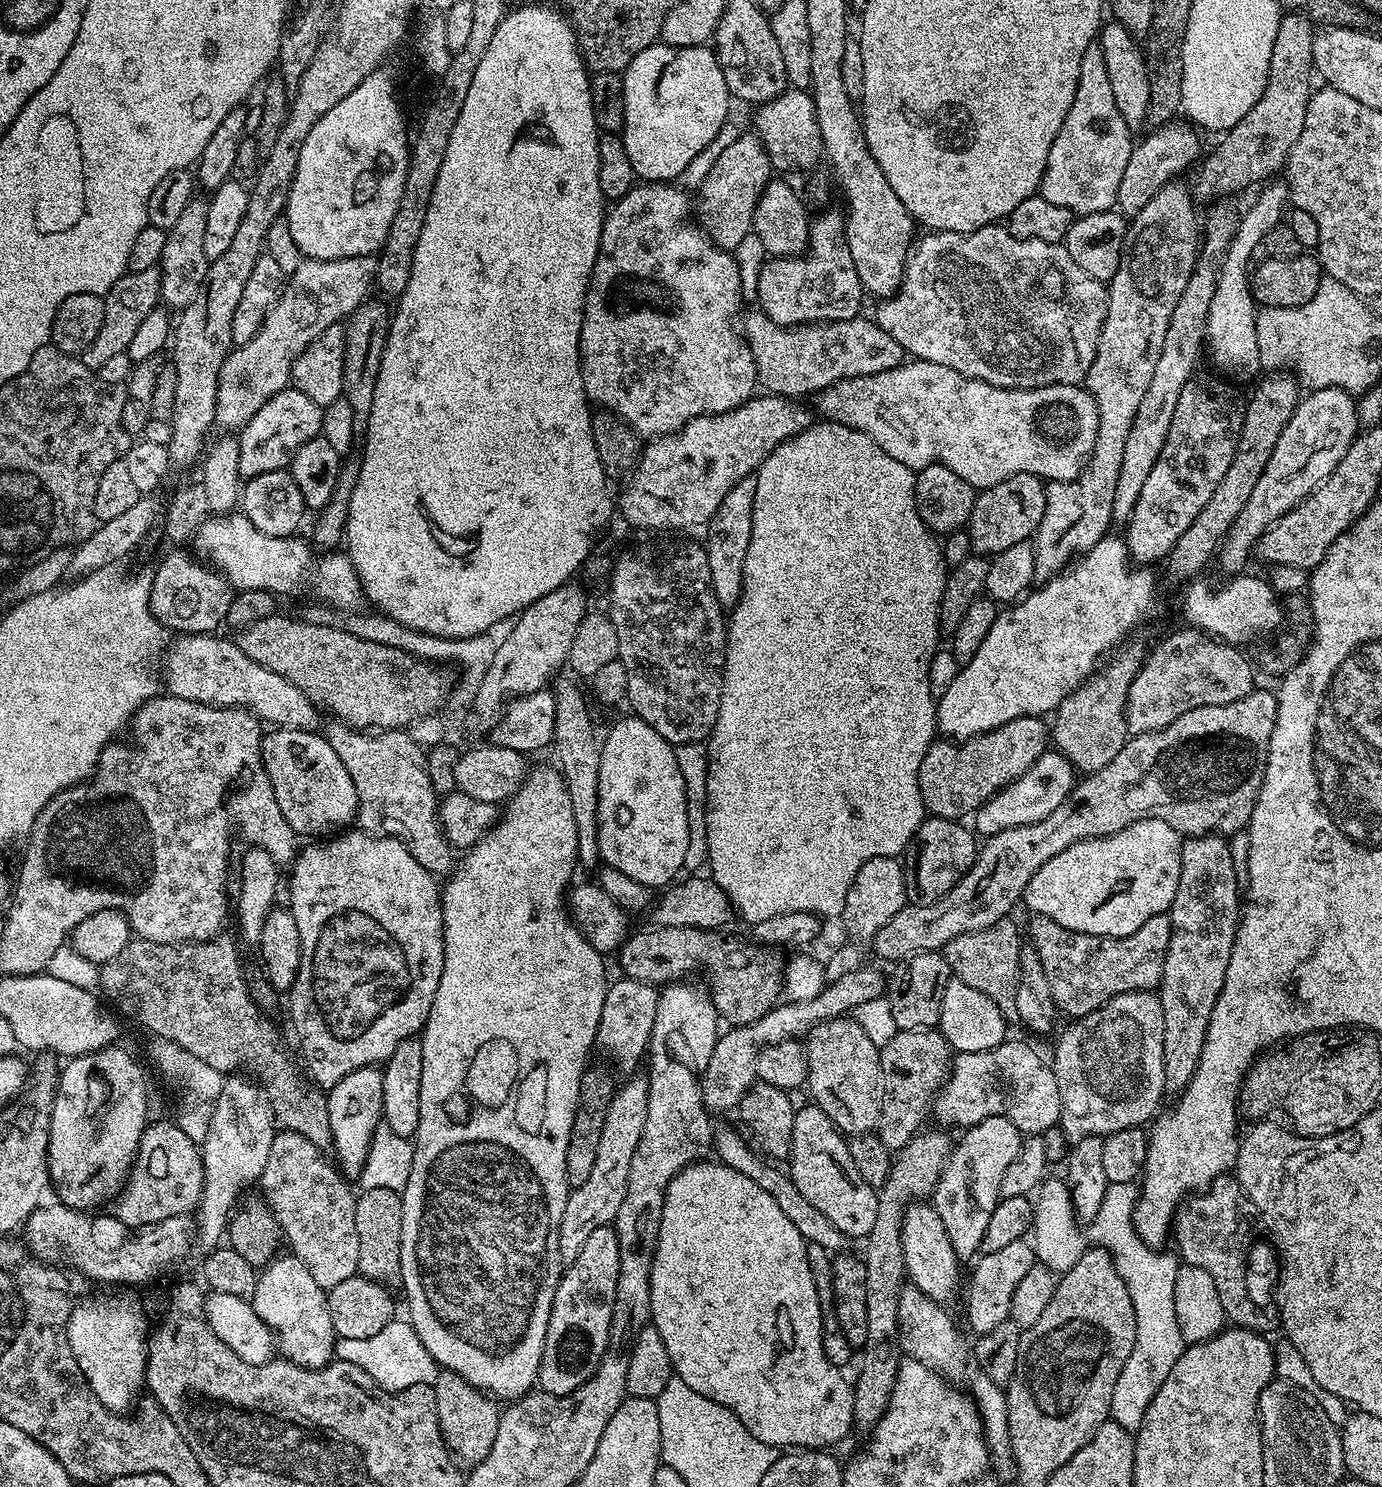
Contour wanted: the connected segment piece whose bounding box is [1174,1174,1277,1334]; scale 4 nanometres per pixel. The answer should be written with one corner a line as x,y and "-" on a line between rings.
1228,1174
1189,1195
1174,1217
1175,1251
1183,1263
1198,1266
1214,1278
1214,1290
1218,1290
1218,1298
1222,1298
1224,1315
1235,1327
1272,1334
1277,1331
1276,1312
1272,1312
1272,1280
1252,1280
1252,1272
1248,1272
1248,1264
1244,1264
1244,1256
1253,1252
1254,1244
1240,1213
1240,1200
1242,1204
1240,1183

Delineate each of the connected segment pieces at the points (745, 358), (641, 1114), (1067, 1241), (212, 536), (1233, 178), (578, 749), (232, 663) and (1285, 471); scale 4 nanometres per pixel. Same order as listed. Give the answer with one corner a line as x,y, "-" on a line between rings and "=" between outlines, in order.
640,182
622,199
615,201
607,209
604,217
602,238
598,242
598,258
594,262
588,293
584,299
584,321
580,327
580,369
587,399
593,405
600,404
596,406
620,417
641,438
655,438
677,432
696,416
721,416
723,412
734,410
752,399
758,388
754,354
748,343
744,341
743,331
738,327
738,321
742,316
738,262
733,253
723,252
711,238
705,235
699,223
692,221
691,224
688,221
688,212
690,216
690,196
689,200
688,196
689,193
685,189
672,182
=
632,1074
625,1084
621,1083
606,1110
606,1122
602,1126
602,1135
598,1141
598,1155
594,1161
594,1170
582,1186
568,1193
566,1210
562,1210
562,1226
558,1230
558,1250
561,1261
571,1262
578,1258
582,1245
590,1239
590,1234
598,1226
606,1226
615,1221
618,1206
626,1198
626,1182
630,1178
630,1161
634,1150
638,1150
638,1138
642,1138
642,1126
646,1126
646,1102
648,1101
648,1077
644,1074
=
1048,1178
1034,1196
1030,1233
1037,1261
1051,1272
1068,1272
1087,1248
1104,1248
1111,1254
1122,1282
1126,1282
1134,1302
1134,1350
1130,1350
1130,1358
1126,1358
1126,1366
1122,1366
1122,1374
1118,1374
1108,1415
1118,1426
1129,1430
1140,1427
1142,1418
1146,1418
1146,1406
1150,1406
1154,1394
1162,1390
1162,1382
1166,1382
1170,1370
1174,1370
1174,1362
1178,1362
1186,1347
1182,1330
1178,1330
1178,1314
1174,1314
1174,1281
1178,1278
1181,1261
1171,1251
1160,1252
1164,1250
1147,1244
1136,1233
1132,1212
1139,1198
1140,1190
1135,1183
1109,1184
1098,1214
1080,1229
1067,1183
1063,1179
=
212,514
190,544
201,561
215,568
228,579
233,589
240,592
262,590
283,598
296,596
303,588
312,588
317,601
326,602
344,614
355,613
364,600
364,591
360,589
360,579
352,559
343,551
328,550
316,560
313,545
307,539
299,538
296,534
288,537
264,534
243,514
=
1285,11
1274,38
1274,50
1270,50
1268,84
1262,90
1262,98
1254,102
1244,120
1223,133
1221,140
1224,141
1209,156
1207,153
1195,169
1190,192
1197,201
1232,198
1228,196
1251,184
1267,181
1272,178
1267,176
1287,165
1292,147
1302,134
1302,126
1306,126
1306,106
1314,91
1312,76
1314,80
1314,25
1302,12
=
560,674
553,679
550,691
554,694
554,738
556,760
564,778
566,792
570,794
570,806
574,809
574,826
578,830
579,867
596,870
601,867
598,850
598,766
600,765
601,741
596,740
596,728
592,725
592,712
584,692
575,684
571,675
=
180,634
175,639
176,641
173,644
171,641
167,645
166,651
162,656
162,684
171,695
193,700
194,702
202,702
203,704
216,704
219,708
247,708
248,711
253,712
265,725
275,726
276,728
297,728
298,730
310,732
321,727
319,725
321,713
318,711
316,705
310,702
310,698
306,698
306,694
302,694
302,690
298,690
298,686
294,686
294,682
282,678
282,674
274,674
270,670
266,670
266,666
254,662
254,658
246,658
246,654
242,654
242,650
236,645
235,639
228,638
228,640
223,640
220,634
=
1318,388
1309,391
1307,395
1297,404
1290,422
1278,434
1278,446
1274,446
1274,454
1270,454
1270,462
1266,462
1266,470
1262,470
1262,478
1258,478
1258,486
1254,486
1254,494
1250,494
1250,502
1246,502
1242,514
1234,522
1234,526
1224,537
1224,543
1218,549
1218,564
1228,571
1228,574
1236,574
1248,564
1248,559
1254,556
1254,549
1258,541
1273,524
1276,524
1297,504
1303,504
1304,499
1309,496
1318,485
1342,462
1346,450
1355,442
1358,429
1360,428
1360,417
1358,415
1357,401
1348,392
1341,388

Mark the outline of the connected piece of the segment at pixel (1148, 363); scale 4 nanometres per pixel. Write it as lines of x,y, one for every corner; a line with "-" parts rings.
1173,182
1171,184
1164,184
1160,187
1159,190
1154,194
1154,198
1150,198
1150,202
1146,202
1146,206
1142,206
1142,210
1136,216
1131,217
1130,223
1128,225
1128,233
1126,234
1126,238
1124,239
1124,254
1120,257
1120,265
1118,266
1118,270
1114,274
1114,278
1110,281
1107,281
1106,287
1108,290
1108,309
1106,310
1106,318
1104,319
1104,325
1102,326
1102,330
1100,331
1100,340
1096,343
1096,357
1094,358
1094,362
1090,366
1090,370
1088,371
1088,378
1086,381
1086,392
1087,395
1092,397
1092,403
1097,406
1097,434
1092,441
1092,455
1088,457
1083,472
1080,473
1079,476
1074,480
1054,480
1051,481
1045,487
1044,493
1046,494
1046,514
1042,514
1042,522
1038,526
1038,530
1036,531
1036,535
1034,539
1031,541
1032,549
1034,550
1034,554
1036,555
1036,566
1037,569
1044,570
1044,568
1056,568
1052,570
1063,570
1069,565
1073,563
1077,558
1084,555
1088,549
1092,548
1096,545
1096,543
1100,540
1103,540
1105,536
1109,535
1110,529
1108,528
1111,524
1114,524
1114,517
1112,514
1112,503
1114,502
1114,486
1118,486
1118,470
1122,470
1122,450
1126,450
1126,434
1130,434
1130,426
1134,422
1134,418
1138,414
1138,406
1142,406
1142,398
1146,395
1146,390
1150,386
1150,377
1154,375
1154,366
1158,366
1158,354
1162,354
1162,342
1166,342
1166,326
1170,326
1170,314
1174,314
1174,306
1178,306
1178,298
1182,298
1182,290
1186,290
1186,282
1190,278
1190,274
1194,270
1194,266
1196,265
1196,261
1198,259
1198,249
1202,243
1202,228
1198,223
1198,216
1196,220
1196,208
1197,205
1194,203
1193,197
1190,195
1189,189
1187,187
1184,188
1180,185
1180,182

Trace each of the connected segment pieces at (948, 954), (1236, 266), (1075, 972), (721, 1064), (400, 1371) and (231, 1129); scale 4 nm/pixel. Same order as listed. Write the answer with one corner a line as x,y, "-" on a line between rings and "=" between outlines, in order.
1005,918
994,922
994,926
986,926
986,930
974,930
970,934
962,934
954,938
942,950
948,963
949,973
955,979
966,982
966,986
974,986
974,990
982,990
998,1010
1002,1010
1005,1020
1016,1020
1014,994
1018,990
1018,970
1020,969
1020,949
1022,947
1022,928
=
1287,183
1271,184
1264,186
1269,188
1259,189
1260,197
1239,217
1236,237
1232,239
1228,252
1220,261
1220,277
1216,280
1214,298
1210,298
1210,314
1204,331
1206,356
1208,352
1213,366
1217,368
1213,369
1236,382
1252,379
1255,381
1262,372
1256,329
1258,305
1256,299
1252,297
1248,259
1258,252
1266,234
1270,234
1270,230
1274,230
1274,226
1278,226
1285,219
1284,207
1289,207
1290,204
=
1033,915
1032,921
1026,924
1026,936
1030,946
1038,954
1042,962
1042,970
1046,970
1046,982
1050,982
1050,994
1054,998
1057,1009
1068,1018
1079,1018
1101,1008
1110,998
1127,992
1147,992
1155,989
1162,979
1162,970
1166,962
1166,950
1170,946
1172,922
1167,915
1150,918
1150,922
1142,922
1134,934
1125,936
1095,936
1082,934
1074,930
1066,930
1066,926
1058,926
1054,918
=
861,966
852,973
845,974
842,978
832,983
825,983
824,989
818,994
818,998
810,998
806,1002
788,1000
777,1003
762,1018
758,1018
749,1024
737,1024
729,1027
719,1037
714,1046
714,1052
710,1056
710,1062
704,1064
704,1071
699,1077
700,1093
704,1099
704,1107
709,1113
728,1112
739,1105
740,1100
757,1079
756,1057
761,1048
774,1044
781,1044
787,1040
799,1041
807,1037
808,1032
816,1024
823,1020
833,1020
835,1016
843,1016
854,1010
862,1002
879,1000
886,992
886,976
876,968
=
403,1319
391,1320
378,1330
378,1334
370,1334
370,1338
337,1339
335,1359
354,1362
354,1366
366,1370
366,1374
388,1392
401,1392
419,1384
435,1384
441,1369
430,1350
422,1344
422,1338
418,1338
411,1322
=
232,1074
223,1081
221,1092
212,1108
207,1136
202,1140
202,1155
204,1158
204,1189
200,1202
194,1209
194,1236
204,1250
211,1250
225,1239
228,1231
228,1221
232,1219
234,1209
241,1203
244,1191
255,1185
262,1173
269,1171
270,1146
274,1146
278,1125
274,1118
274,1110
260,1089
255,1079
244,1074

